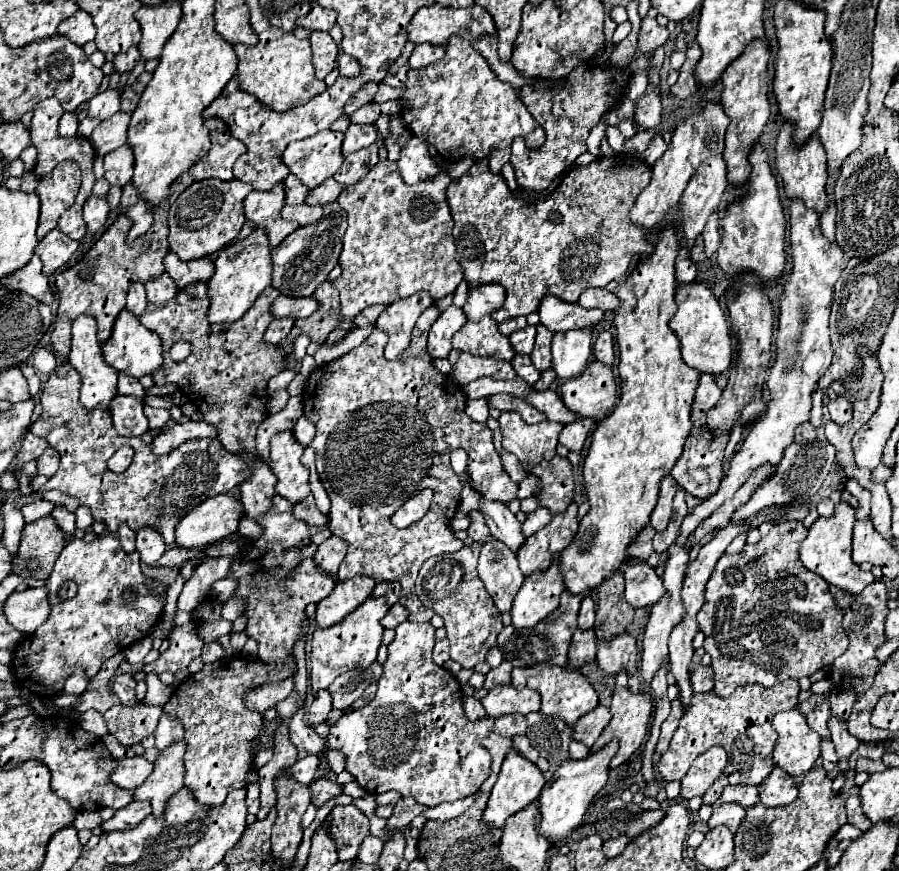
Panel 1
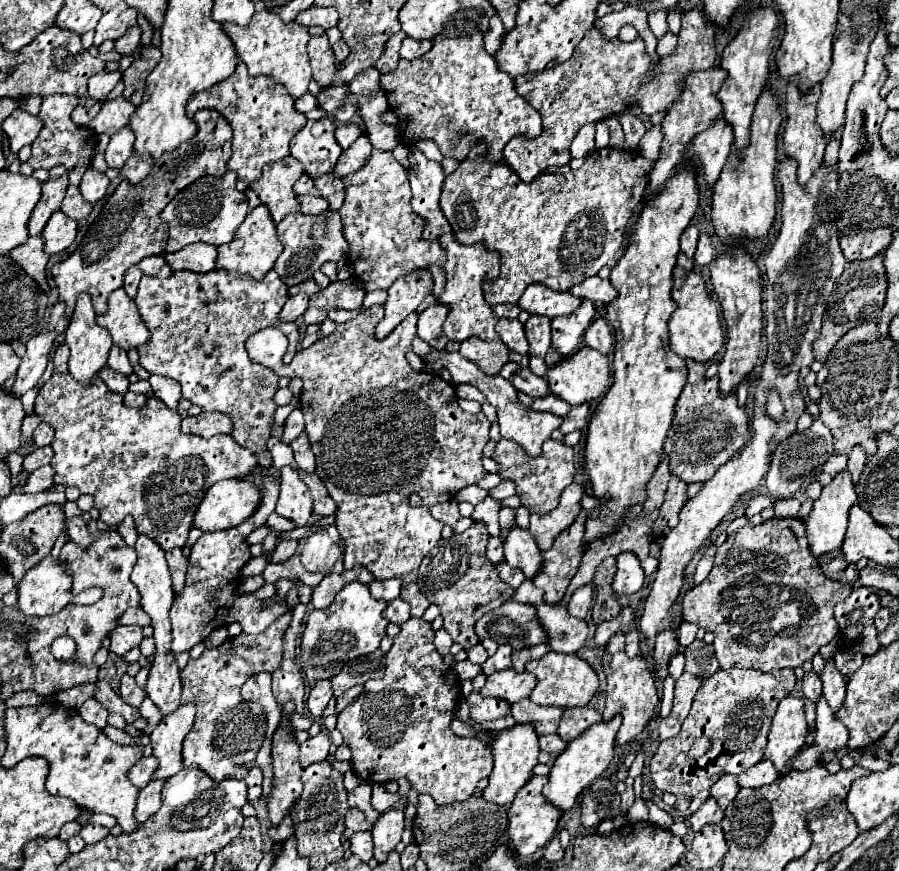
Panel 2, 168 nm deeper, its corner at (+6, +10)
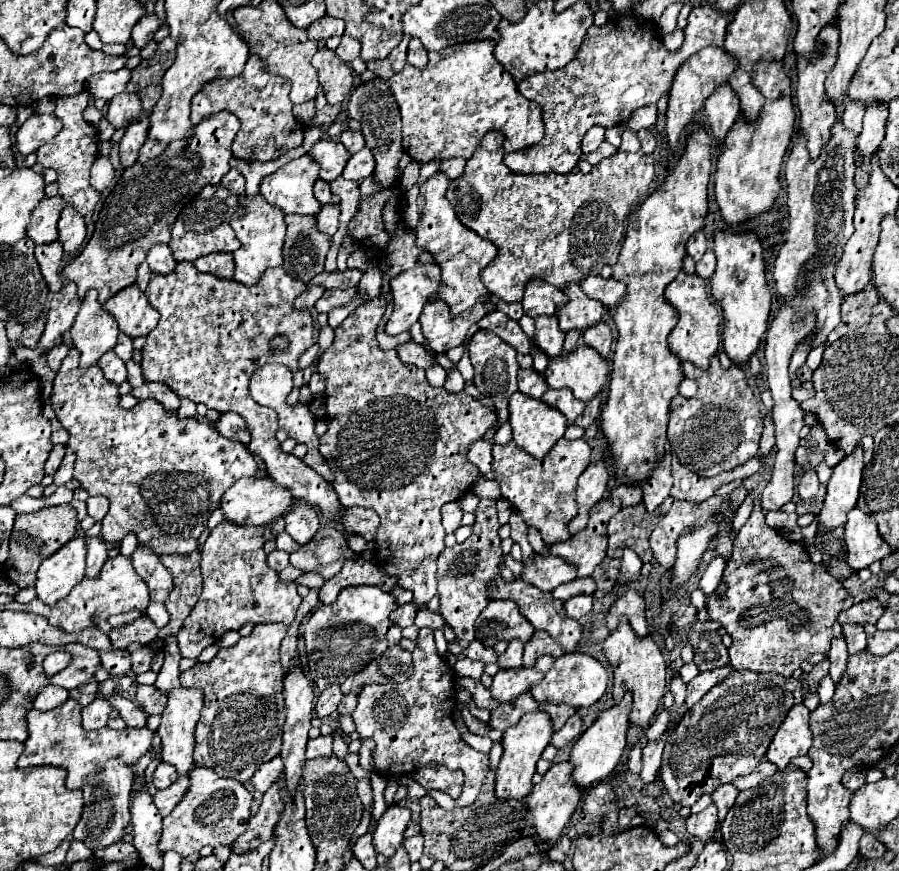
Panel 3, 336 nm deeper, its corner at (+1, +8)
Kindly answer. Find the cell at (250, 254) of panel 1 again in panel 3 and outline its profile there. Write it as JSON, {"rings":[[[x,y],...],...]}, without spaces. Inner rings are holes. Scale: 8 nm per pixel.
{"rings":[[[261,195],[247,197],[241,205],[247,209],[247,215],[241,219],[235,215],[231,221],[233,231],[241,241],[241,247],[233,253],[233,259],[235,259],[233,279],[243,285],[253,285],[259,281],[265,269],[277,267],[283,263],[281,253],[283,253],[283,239],[285,239],[285,221],[283,221],[283,211],[269,205]]]}

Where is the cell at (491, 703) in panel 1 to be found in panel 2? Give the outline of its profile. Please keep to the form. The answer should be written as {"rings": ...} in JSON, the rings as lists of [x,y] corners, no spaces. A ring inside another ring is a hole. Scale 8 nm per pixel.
{"rings":[[[506,669],[506,671],[498,671],[492,673],[486,681],[486,685],[480,689],[480,693],[484,697],[496,697],[496,699],[504,699],[510,705],[528,697],[532,693],[532,689],[536,687],[536,677],[528,671],[524,673],[516,673],[514,669]]]}

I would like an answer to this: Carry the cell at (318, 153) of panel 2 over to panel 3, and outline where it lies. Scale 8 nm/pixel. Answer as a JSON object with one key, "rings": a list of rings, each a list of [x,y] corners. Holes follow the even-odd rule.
{"rings":[[[319,139],[307,155],[319,163],[319,167],[321,167],[319,177],[327,183],[335,181],[341,175],[345,163],[351,157],[351,153],[343,147],[343,143],[331,141],[331,139]]]}

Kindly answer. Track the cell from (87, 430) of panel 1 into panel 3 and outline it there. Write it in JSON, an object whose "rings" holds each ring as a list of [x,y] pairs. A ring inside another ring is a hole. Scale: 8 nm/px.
{"rings":[[[75,347],[67,353],[55,375],[49,401],[61,425],[69,431],[69,443],[65,447],[77,455],[73,477],[89,495],[105,495],[111,503],[101,531],[109,543],[119,543],[133,531],[139,543],[159,555],[191,553],[197,549],[197,539],[205,531],[209,515],[219,507],[223,493],[237,479],[255,475],[257,471],[253,453],[245,445],[219,435],[211,425],[195,417],[181,419],[177,411],[167,411],[155,399],[143,399],[133,409],[121,409],[117,385],[109,383],[97,365],[79,369],[79,353]]]}

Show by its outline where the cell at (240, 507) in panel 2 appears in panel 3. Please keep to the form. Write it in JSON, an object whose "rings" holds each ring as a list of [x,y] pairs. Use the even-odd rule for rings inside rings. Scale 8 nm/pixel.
{"rings":[[[243,477],[231,485],[231,489],[225,491],[219,509],[225,515],[225,521],[247,527],[247,525],[265,525],[275,517],[281,517],[289,511],[289,505],[293,503],[293,495],[287,489],[281,489],[275,485],[269,477],[257,479],[257,477]]]}

